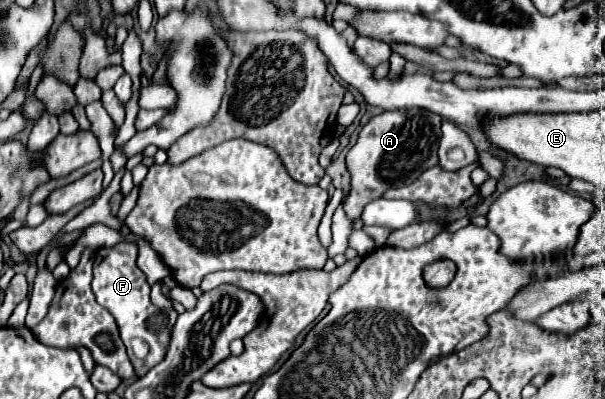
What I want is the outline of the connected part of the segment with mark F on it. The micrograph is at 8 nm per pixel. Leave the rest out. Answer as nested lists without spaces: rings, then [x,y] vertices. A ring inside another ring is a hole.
[[[121,242],[111,248],[99,248],[95,252],[91,286],[93,286],[97,302],[101,306],[105,306],[117,320],[119,334],[127,346],[135,374],[145,376],[149,372],[149,368],[157,366],[165,358],[169,342],[171,342],[171,328],[175,326],[179,314],[173,308],[157,308],[151,302],[151,296],[149,296],[151,286],[149,286],[145,274],[137,268],[137,246],[129,244],[129,242]],[[133,338],[141,338],[149,344],[149,354],[145,358],[137,358],[133,354],[133,348],[131,348]]]

